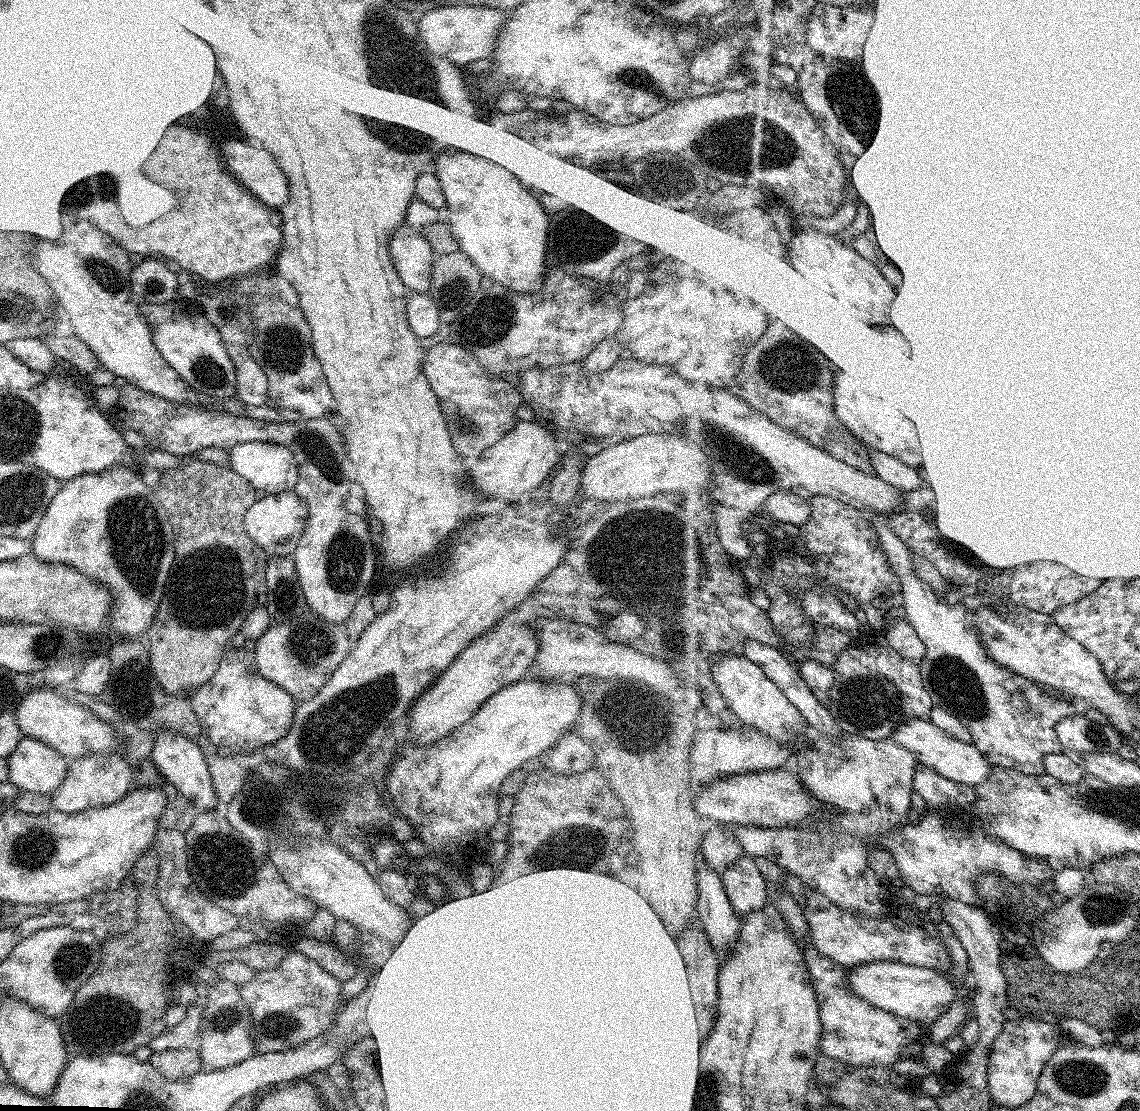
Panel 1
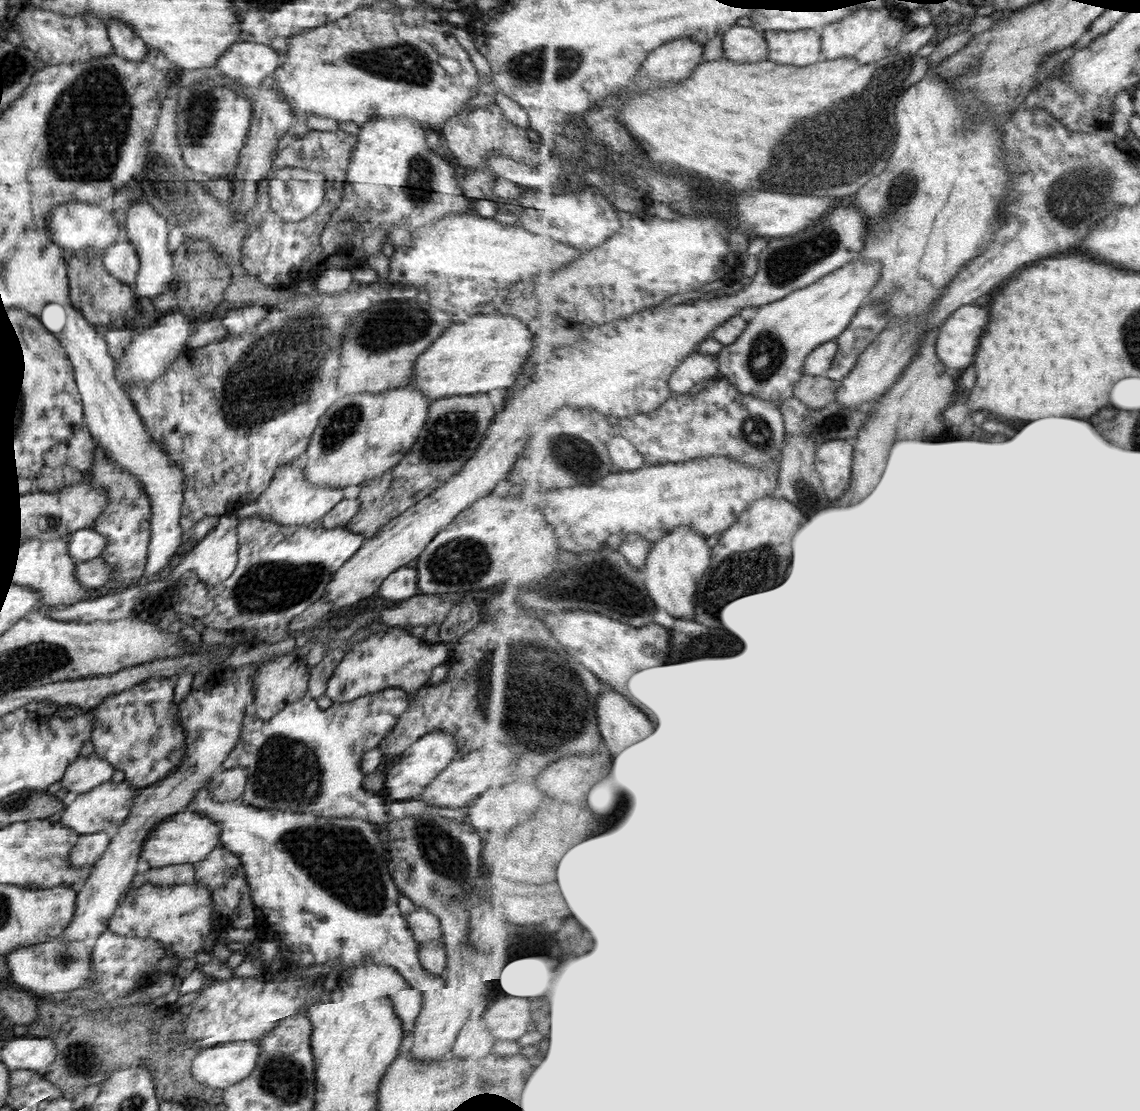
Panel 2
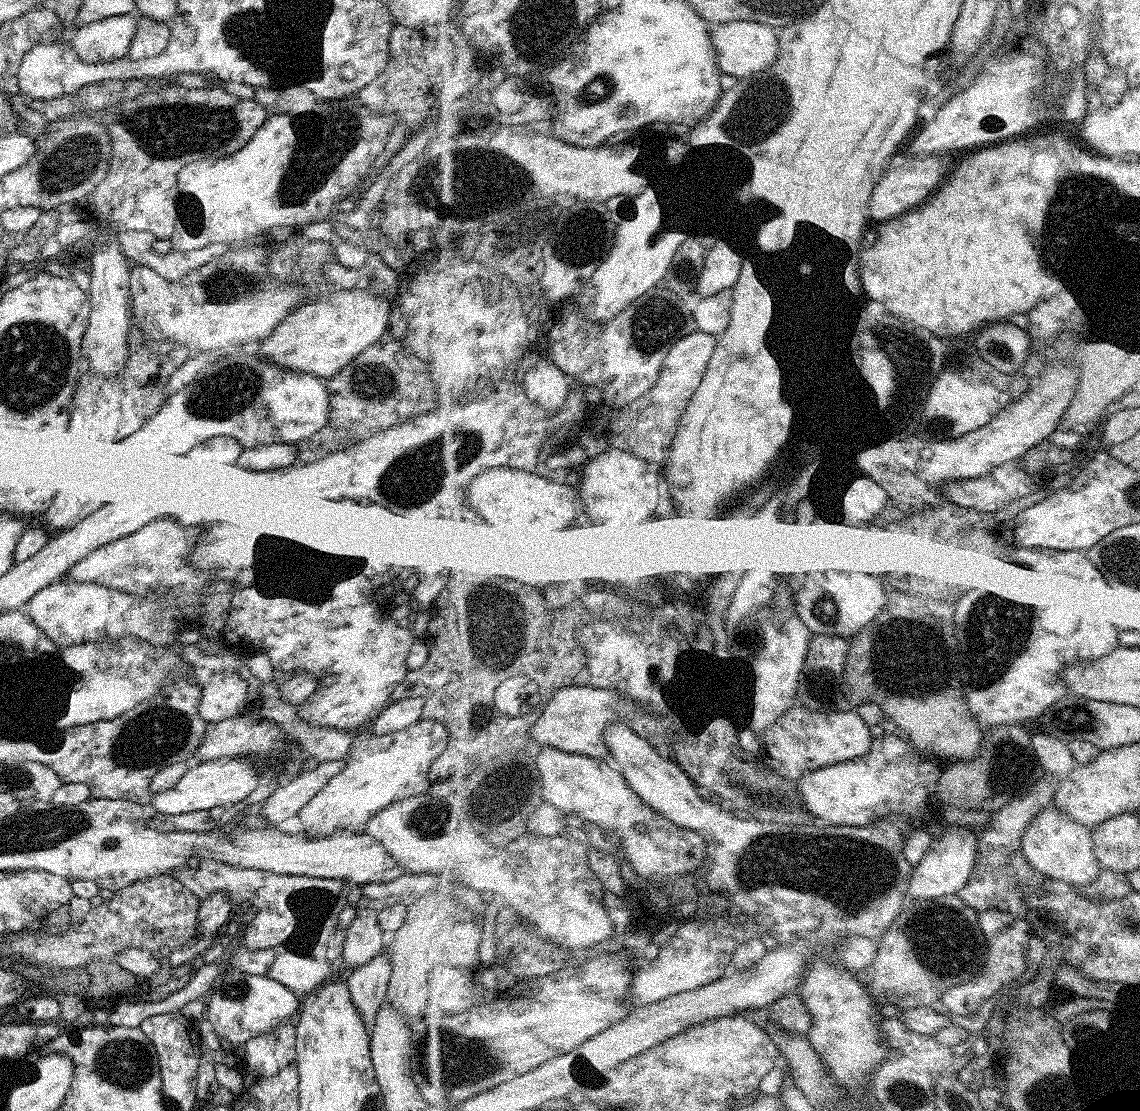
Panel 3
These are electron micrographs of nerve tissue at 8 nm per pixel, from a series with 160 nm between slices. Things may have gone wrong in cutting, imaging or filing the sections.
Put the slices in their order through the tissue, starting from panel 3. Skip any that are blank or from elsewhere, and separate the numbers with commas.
3, 1, 2

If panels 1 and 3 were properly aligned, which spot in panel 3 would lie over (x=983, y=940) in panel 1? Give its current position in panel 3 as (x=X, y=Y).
(x=185, y=948)

